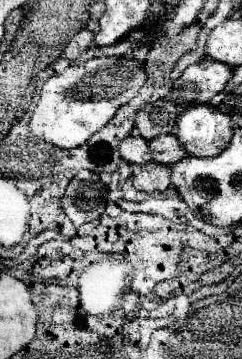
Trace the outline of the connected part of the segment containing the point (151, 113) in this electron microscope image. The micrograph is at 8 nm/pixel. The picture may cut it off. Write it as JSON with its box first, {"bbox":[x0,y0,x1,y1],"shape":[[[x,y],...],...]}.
{"bbox":[135,100,177,140],"shape":[[[157,100],[151,106],[137,110],[135,130],[145,140],[151,140],[159,134],[175,134],[175,118],[177,118],[177,106],[167,100]]]}

